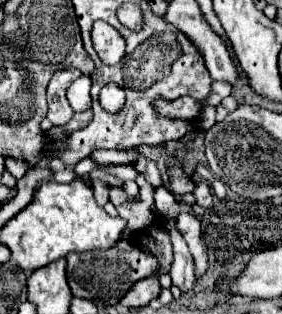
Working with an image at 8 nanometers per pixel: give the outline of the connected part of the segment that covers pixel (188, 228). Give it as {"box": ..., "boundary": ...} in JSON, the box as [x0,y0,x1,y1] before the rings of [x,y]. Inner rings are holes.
{"box":[177,212,207,278],"boundary":[[[187,212],[177,216],[177,228],[183,236],[187,236],[187,246],[191,250],[193,262],[195,262],[195,278],[201,278],[207,272],[207,252],[201,242],[201,230],[199,230],[199,220],[189,216]]]}

